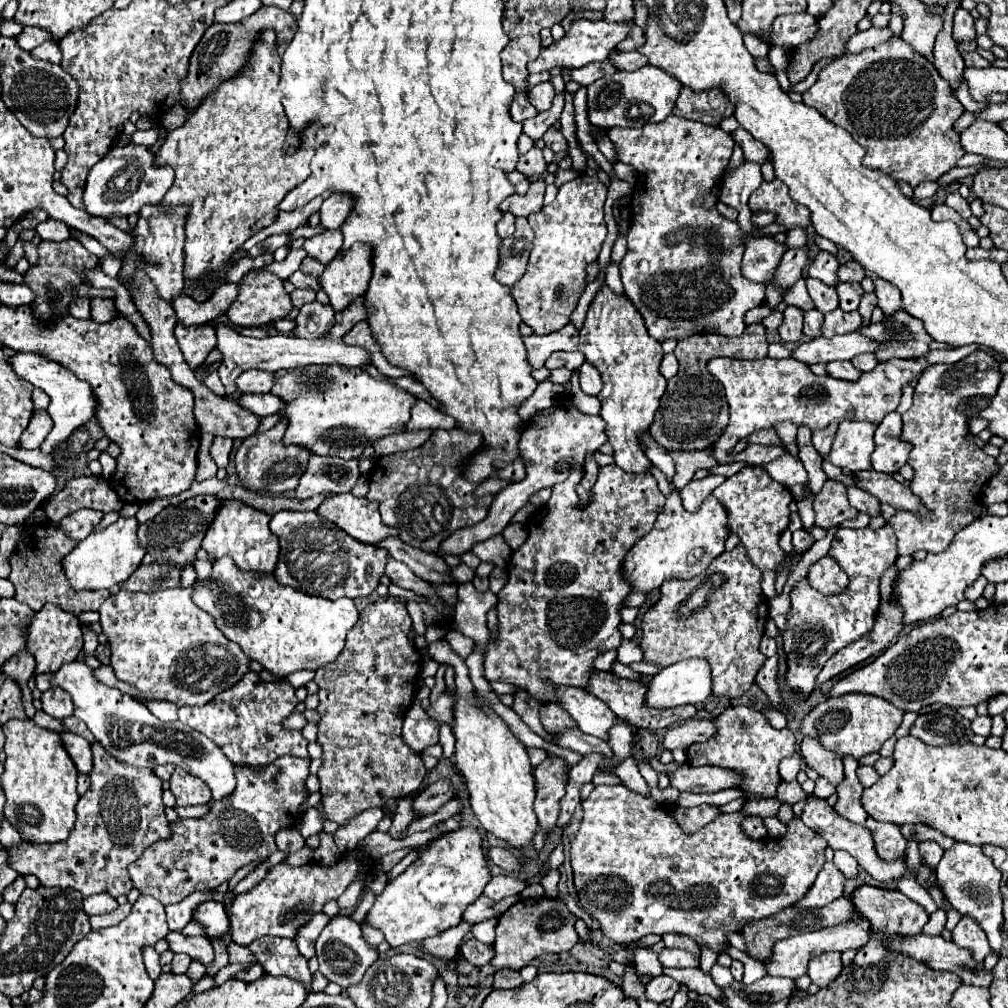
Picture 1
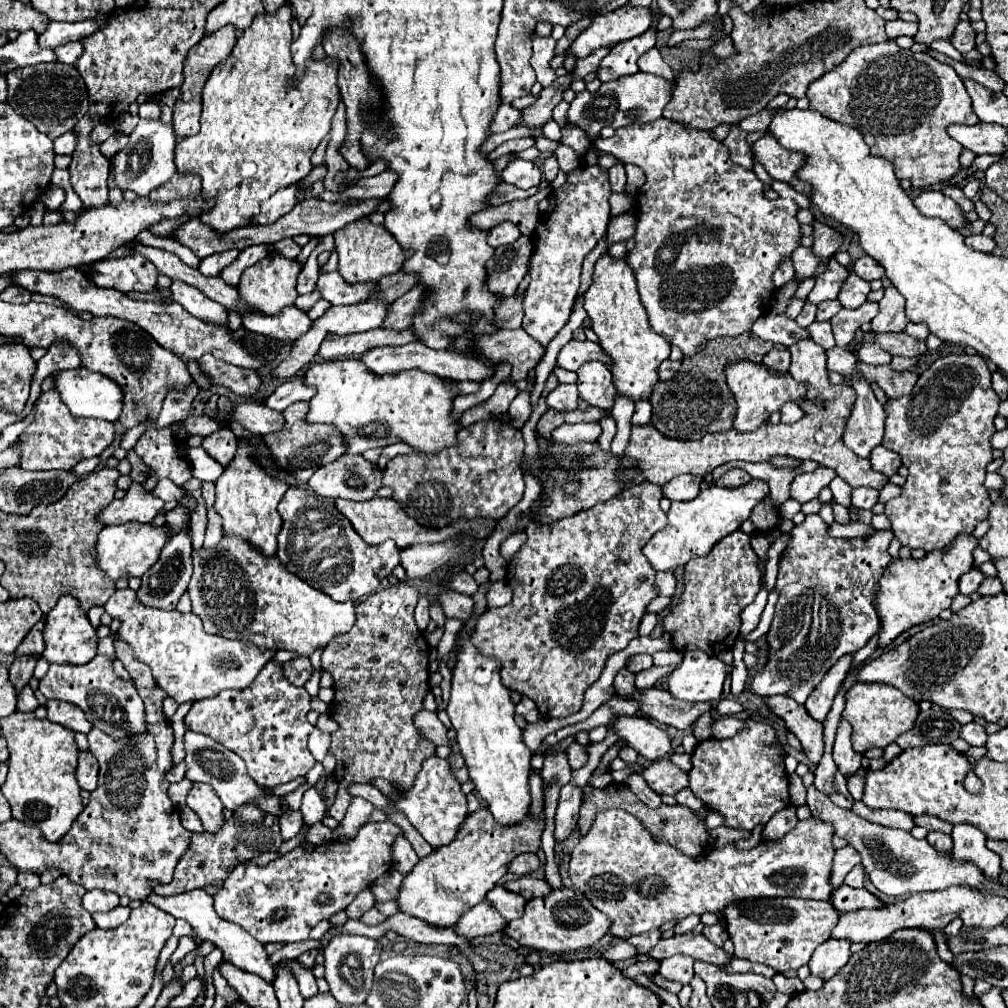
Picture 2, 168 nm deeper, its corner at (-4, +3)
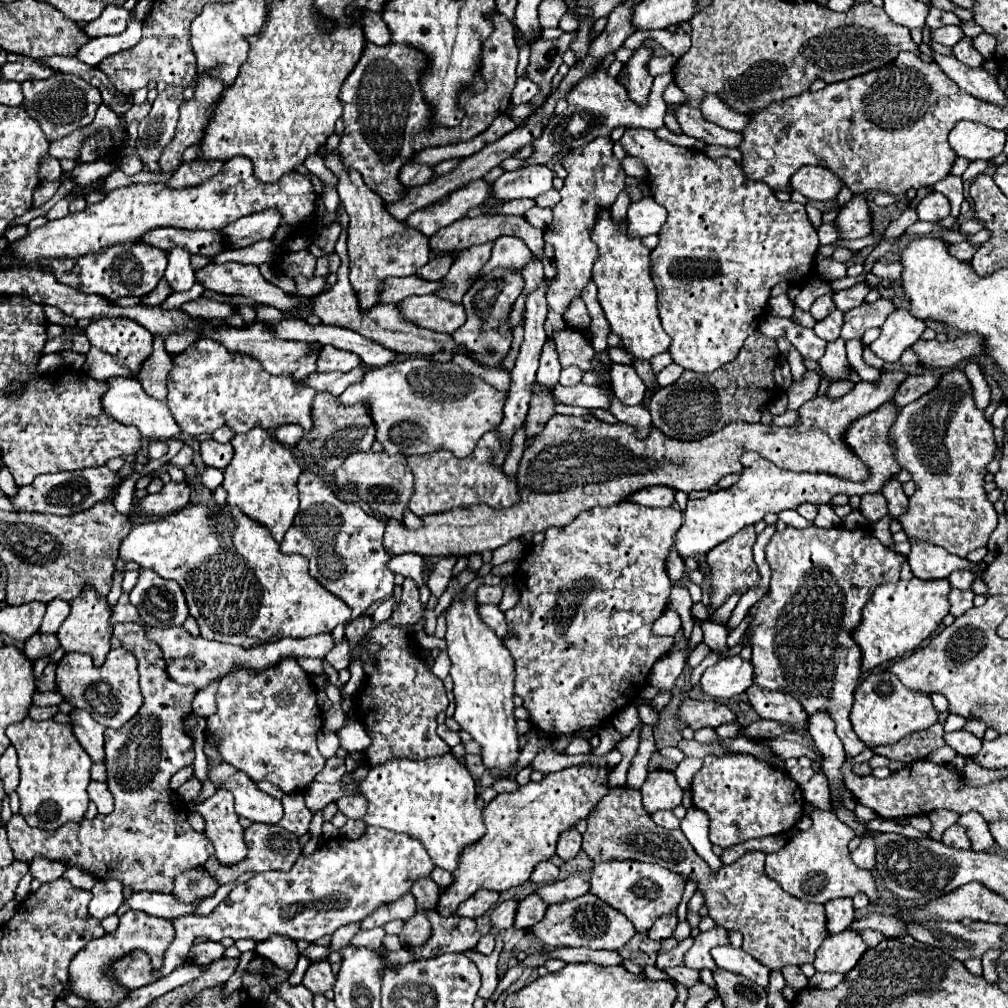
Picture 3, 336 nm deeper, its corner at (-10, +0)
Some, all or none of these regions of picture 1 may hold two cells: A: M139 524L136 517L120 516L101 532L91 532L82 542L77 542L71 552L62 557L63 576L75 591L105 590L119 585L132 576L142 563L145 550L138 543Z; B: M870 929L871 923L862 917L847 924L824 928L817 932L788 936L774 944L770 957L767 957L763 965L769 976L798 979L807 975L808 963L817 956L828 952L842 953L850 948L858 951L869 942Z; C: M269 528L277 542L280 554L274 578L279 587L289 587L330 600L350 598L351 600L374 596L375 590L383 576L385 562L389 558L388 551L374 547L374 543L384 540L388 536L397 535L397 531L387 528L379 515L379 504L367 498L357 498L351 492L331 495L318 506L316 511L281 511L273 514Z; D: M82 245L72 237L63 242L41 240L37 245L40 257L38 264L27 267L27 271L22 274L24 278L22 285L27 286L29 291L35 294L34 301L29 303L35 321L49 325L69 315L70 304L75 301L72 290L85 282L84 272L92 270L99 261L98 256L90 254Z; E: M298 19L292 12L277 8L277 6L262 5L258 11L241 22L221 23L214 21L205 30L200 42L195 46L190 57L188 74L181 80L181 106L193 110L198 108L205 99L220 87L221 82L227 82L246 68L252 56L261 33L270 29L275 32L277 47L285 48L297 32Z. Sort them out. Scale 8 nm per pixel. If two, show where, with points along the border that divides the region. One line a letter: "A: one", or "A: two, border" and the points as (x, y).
A: one
B: one
C: two, border (314, 511), (321, 517), (335, 523), (355, 539), (372, 544)
D: one
E: one

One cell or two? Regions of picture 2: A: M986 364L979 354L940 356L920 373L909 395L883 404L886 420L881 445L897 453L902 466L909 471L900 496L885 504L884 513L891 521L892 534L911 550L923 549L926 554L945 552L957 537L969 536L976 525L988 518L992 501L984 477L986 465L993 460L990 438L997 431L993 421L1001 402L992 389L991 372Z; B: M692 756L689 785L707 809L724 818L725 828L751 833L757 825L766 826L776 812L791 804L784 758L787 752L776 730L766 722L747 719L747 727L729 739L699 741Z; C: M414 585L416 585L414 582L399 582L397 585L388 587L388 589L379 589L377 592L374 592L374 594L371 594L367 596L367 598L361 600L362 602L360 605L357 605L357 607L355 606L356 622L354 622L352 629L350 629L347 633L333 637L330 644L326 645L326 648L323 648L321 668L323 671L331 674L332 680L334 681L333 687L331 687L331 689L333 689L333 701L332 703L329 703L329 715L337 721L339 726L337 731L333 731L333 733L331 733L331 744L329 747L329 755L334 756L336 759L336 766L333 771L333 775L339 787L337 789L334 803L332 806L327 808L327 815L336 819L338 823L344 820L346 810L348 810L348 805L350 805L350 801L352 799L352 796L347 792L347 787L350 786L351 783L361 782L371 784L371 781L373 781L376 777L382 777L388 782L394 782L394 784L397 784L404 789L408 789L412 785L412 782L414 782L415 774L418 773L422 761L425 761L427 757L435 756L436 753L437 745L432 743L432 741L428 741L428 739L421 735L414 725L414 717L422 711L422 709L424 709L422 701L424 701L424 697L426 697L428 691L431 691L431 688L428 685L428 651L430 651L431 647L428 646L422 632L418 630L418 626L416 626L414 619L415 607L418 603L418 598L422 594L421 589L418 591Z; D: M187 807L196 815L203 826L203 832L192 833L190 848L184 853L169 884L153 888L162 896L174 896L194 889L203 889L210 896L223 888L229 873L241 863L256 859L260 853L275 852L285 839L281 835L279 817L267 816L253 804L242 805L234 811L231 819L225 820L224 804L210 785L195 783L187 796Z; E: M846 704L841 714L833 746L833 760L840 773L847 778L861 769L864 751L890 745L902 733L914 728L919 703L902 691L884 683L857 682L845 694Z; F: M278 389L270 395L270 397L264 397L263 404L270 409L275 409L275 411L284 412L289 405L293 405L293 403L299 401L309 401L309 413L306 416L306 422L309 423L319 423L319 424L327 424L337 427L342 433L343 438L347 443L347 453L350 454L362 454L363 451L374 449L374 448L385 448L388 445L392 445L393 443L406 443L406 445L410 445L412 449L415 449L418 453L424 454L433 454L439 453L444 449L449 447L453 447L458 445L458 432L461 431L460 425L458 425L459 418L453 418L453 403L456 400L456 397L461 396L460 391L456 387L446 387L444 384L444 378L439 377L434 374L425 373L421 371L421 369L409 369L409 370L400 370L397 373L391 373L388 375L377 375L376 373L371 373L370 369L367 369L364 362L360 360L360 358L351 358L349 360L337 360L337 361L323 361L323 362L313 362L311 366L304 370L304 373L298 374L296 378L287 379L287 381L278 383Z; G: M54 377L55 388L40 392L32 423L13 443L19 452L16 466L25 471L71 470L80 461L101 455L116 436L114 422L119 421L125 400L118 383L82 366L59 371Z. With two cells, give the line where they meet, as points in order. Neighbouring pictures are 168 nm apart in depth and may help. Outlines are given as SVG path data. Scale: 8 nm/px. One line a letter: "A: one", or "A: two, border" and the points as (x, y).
A: one
B: one
C: one
D: two, border (225, 820), (216, 833), (203, 831)
E: two, border (842, 718), (851, 726), (851, 745), (862, 754)
F: two, border (302, 374), (303, 380), (316, 389), (309, 402)
G: two, border (55, 388), (66, 408), (75, 416), (96, 417), (113, 422)

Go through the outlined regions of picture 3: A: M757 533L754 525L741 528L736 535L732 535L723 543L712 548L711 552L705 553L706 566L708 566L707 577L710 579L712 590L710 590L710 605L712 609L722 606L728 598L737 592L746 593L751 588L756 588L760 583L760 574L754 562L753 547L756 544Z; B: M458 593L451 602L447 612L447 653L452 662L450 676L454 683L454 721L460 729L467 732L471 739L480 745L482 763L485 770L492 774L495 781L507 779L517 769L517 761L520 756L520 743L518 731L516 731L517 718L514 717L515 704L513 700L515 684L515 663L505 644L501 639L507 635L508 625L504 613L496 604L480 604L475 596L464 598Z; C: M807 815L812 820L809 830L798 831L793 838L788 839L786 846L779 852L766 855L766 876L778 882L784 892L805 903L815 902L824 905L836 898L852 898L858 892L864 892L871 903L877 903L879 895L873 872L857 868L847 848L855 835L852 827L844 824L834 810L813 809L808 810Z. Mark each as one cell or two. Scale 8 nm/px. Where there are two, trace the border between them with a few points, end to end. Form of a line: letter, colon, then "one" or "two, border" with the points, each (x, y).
A: one
B: two, border (478, 603), (476, 606), (477, 615), (500, 639)
C: one

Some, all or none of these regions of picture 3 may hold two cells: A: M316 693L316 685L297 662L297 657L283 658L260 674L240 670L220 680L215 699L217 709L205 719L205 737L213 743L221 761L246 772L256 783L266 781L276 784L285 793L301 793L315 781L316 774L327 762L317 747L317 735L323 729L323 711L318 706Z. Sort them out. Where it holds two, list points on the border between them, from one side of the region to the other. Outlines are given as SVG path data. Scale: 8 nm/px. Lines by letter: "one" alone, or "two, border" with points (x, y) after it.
A: one

